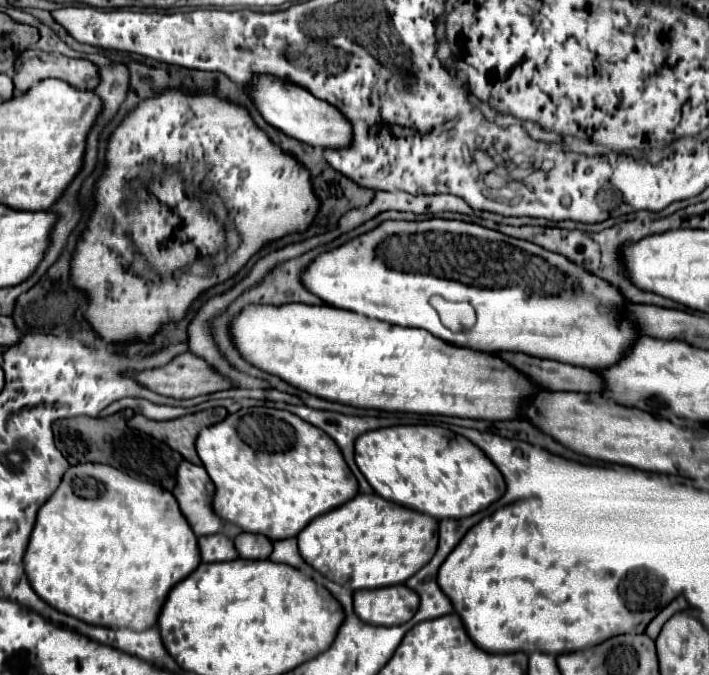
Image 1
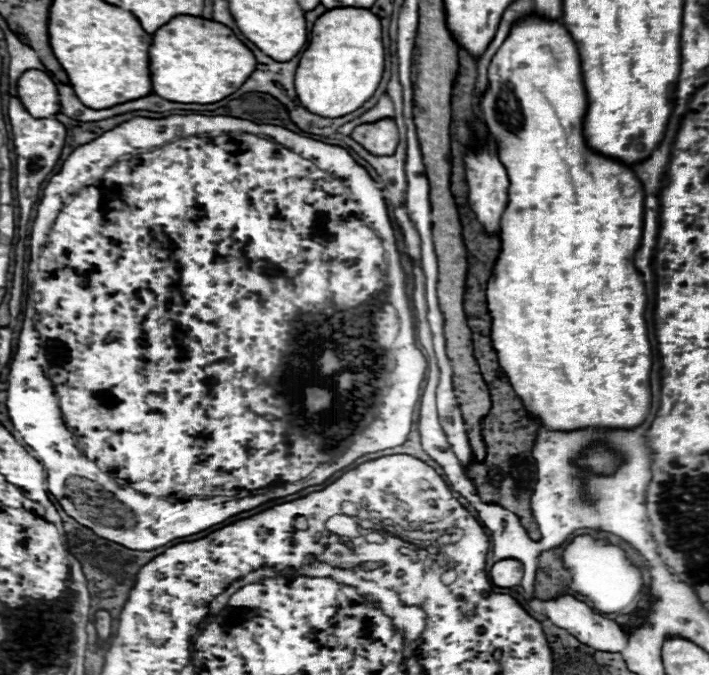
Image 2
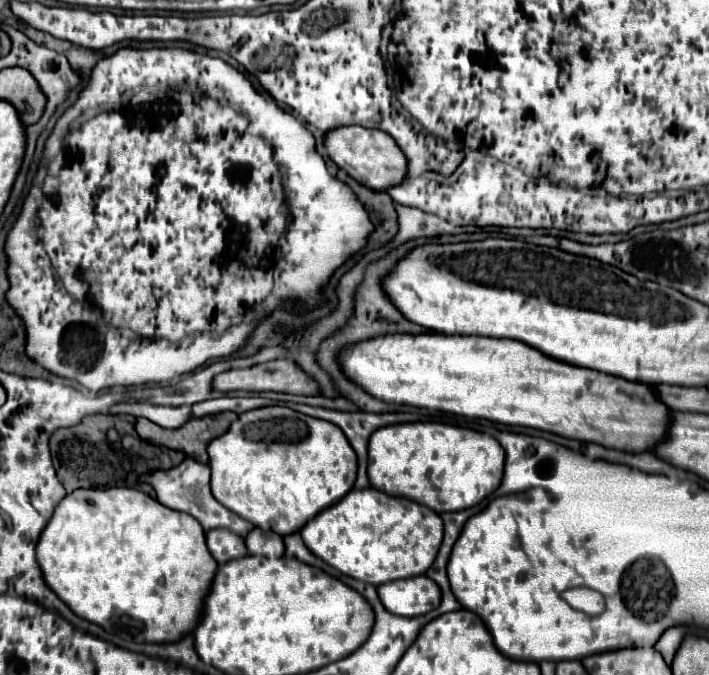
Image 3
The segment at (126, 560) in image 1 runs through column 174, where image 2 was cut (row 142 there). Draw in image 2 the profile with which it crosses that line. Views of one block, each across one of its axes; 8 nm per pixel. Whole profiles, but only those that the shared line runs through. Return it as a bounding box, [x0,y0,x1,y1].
[482,16,652,432]

